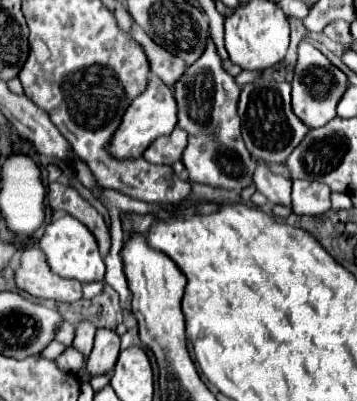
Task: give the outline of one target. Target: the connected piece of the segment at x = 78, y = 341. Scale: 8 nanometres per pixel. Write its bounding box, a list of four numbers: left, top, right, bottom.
[73,321,95,357]

